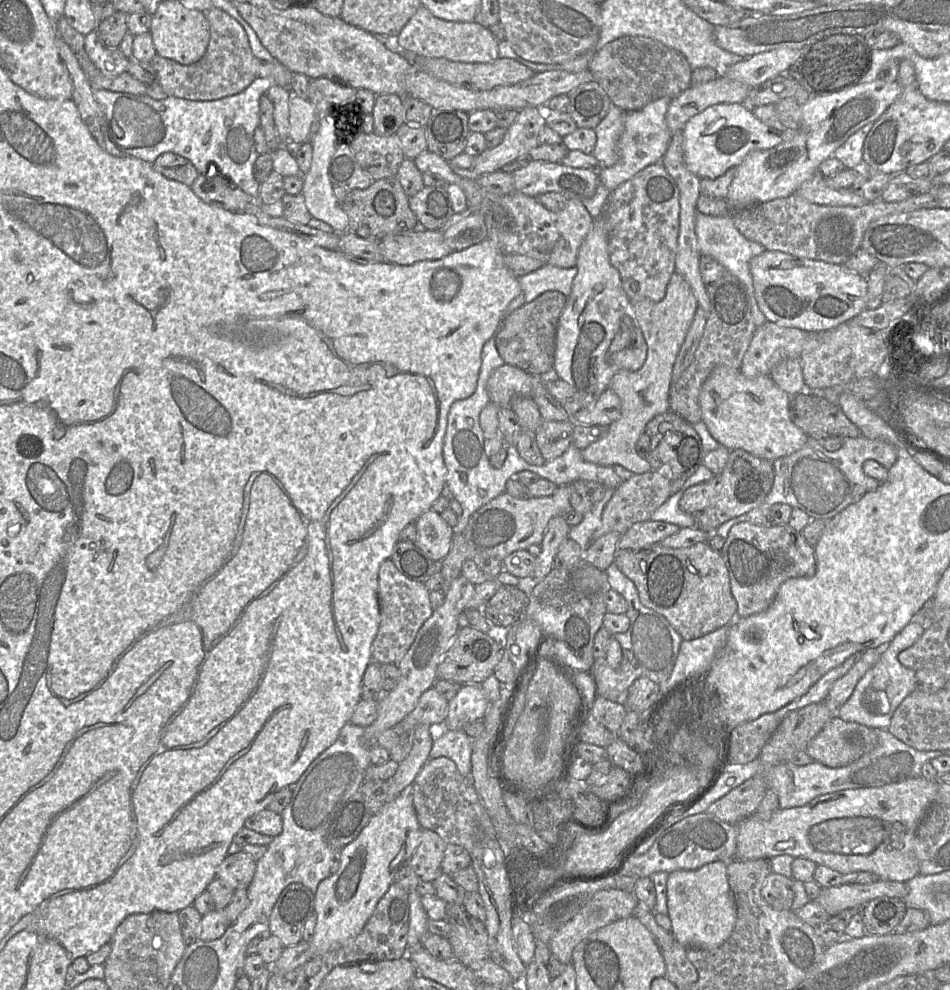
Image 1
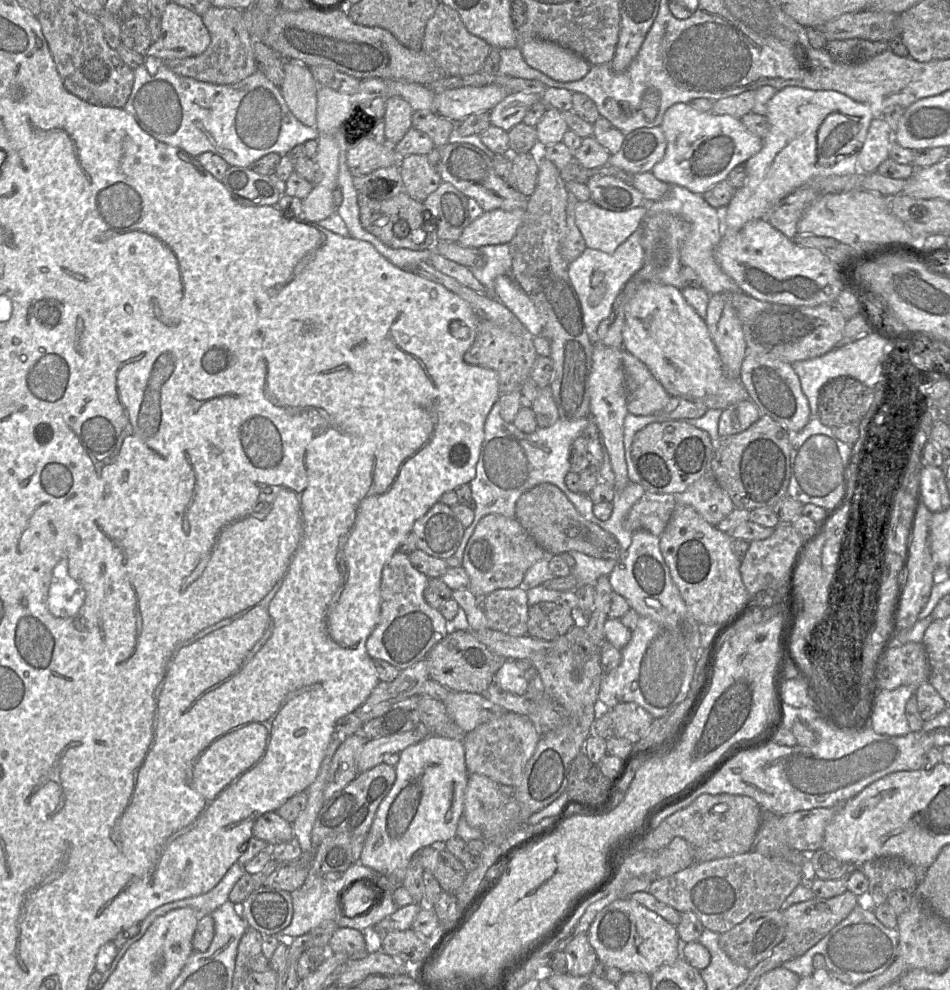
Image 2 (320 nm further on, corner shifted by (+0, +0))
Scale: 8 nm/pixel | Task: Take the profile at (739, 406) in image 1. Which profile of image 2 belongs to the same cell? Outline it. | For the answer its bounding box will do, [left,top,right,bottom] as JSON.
[623,282,749,410]

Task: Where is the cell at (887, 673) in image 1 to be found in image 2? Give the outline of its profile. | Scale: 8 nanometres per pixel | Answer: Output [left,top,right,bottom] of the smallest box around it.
[869,686,916,736]

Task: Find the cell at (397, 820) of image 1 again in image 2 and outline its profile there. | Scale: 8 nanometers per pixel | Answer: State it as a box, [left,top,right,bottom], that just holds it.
[359,735,469,883]

